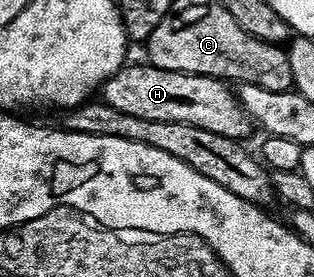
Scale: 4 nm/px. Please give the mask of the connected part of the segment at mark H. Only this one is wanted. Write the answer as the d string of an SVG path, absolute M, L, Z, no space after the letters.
M149 62L143 64L124 63L123 67L103 83L101 99L104 104L133 114L133 118L149 118L157 122L185 122L201 130L213 130L225 138L240 142L253 129L253 121L243 107L232 85L216 76L194 76L177 70L161 70Z

